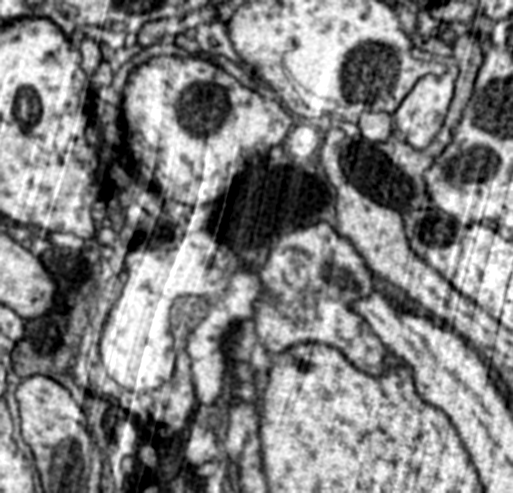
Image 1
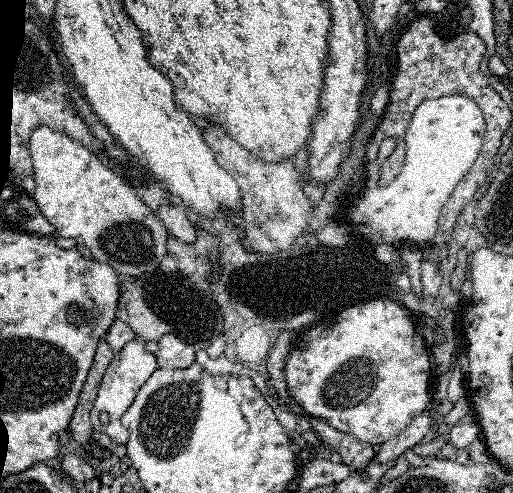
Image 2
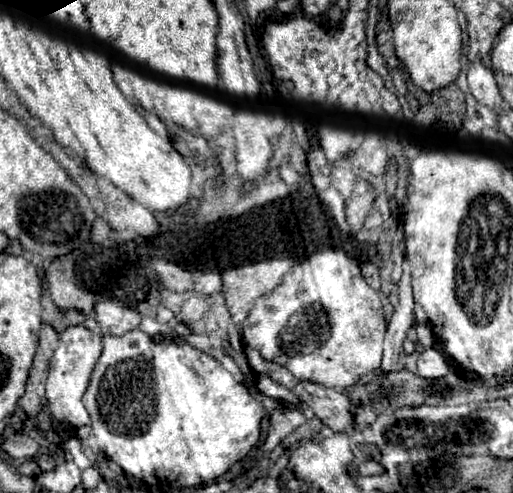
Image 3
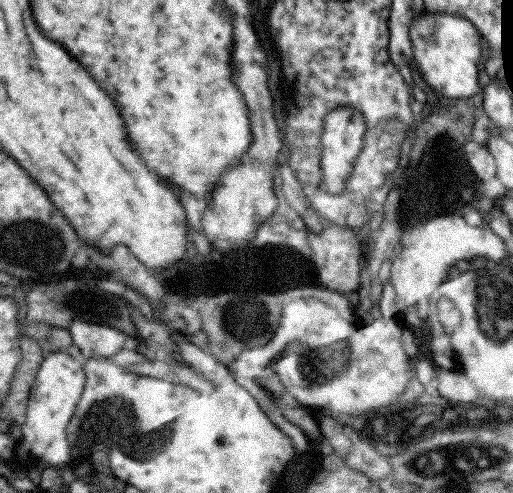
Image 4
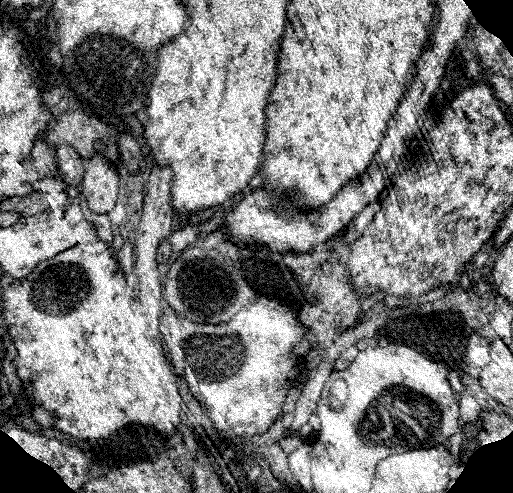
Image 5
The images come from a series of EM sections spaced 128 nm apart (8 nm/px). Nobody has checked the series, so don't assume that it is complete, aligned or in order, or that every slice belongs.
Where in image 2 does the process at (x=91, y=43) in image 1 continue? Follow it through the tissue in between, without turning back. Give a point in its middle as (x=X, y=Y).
(x=466, y=432)

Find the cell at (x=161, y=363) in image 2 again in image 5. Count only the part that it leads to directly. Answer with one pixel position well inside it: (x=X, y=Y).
(x=100, y=181)

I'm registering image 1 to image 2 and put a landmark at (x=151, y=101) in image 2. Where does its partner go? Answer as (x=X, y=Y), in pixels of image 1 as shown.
(x=429, y=373)

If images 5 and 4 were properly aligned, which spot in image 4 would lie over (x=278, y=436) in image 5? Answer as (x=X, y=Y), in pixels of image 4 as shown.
(x=430, y=382)

